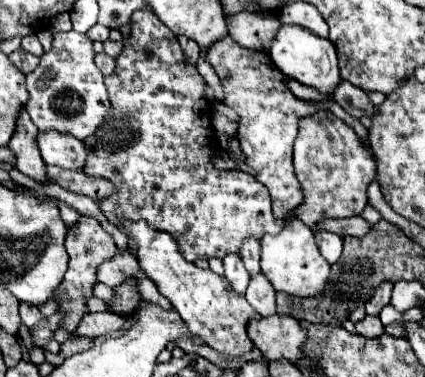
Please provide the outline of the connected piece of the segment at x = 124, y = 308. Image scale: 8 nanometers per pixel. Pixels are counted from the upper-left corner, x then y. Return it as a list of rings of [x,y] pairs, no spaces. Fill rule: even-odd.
[[[127,280],[119,288],[115,288],[115,290],[117,290],[117,296],[115,296],[113,302],[109,302],[111,310],[115,314],[131,314],[139,306],[139,302],[141,302],[141,296],[137,292],[135,280]]]

